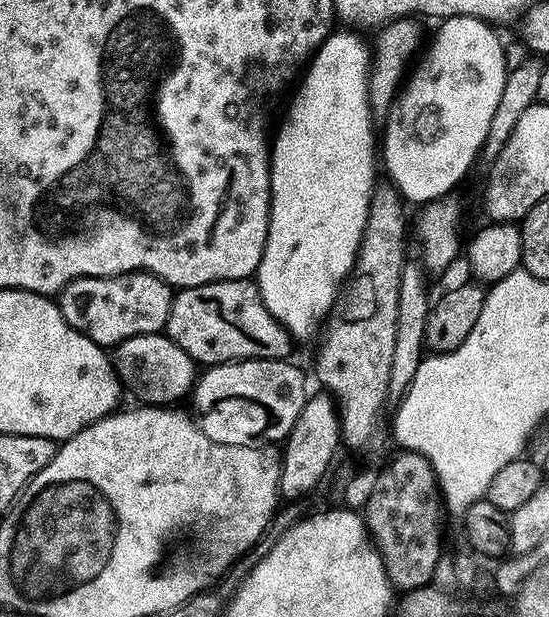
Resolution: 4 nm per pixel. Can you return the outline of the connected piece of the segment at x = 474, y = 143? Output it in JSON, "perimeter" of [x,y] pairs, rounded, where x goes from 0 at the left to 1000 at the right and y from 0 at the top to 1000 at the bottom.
{"perimeter":[[[849,26],[845,29],[812,29],[798,42],[803,44],[798,45],[796,57],[791,58],[789,70],[781,75],[781,89],[767,102],[761,99],[750,109],[741,131],[729,141],[723,157],[716,162],[716,170],[705,180],[709,193],[701,198],[701,276],[709,280],[710,290],[707,288],[707,293],[714,297],[723,313],[730,316],[740,329],[772,331],[791,327],[794,321],[809,321],[827,313],[825,306],[845,292],[847,280],[862,269],[862,261],[871,261],[876,238],[883,235],[887,227],[887,207],[894,207],[894,188],[902,188],[902,175],[909,170],[909,156],[916,156],[916,143],[920,141],[923,118],[920,81],[913,76],[903,52],[898,50],[903,47],[893,37],[880,36],[872,29]]]}

